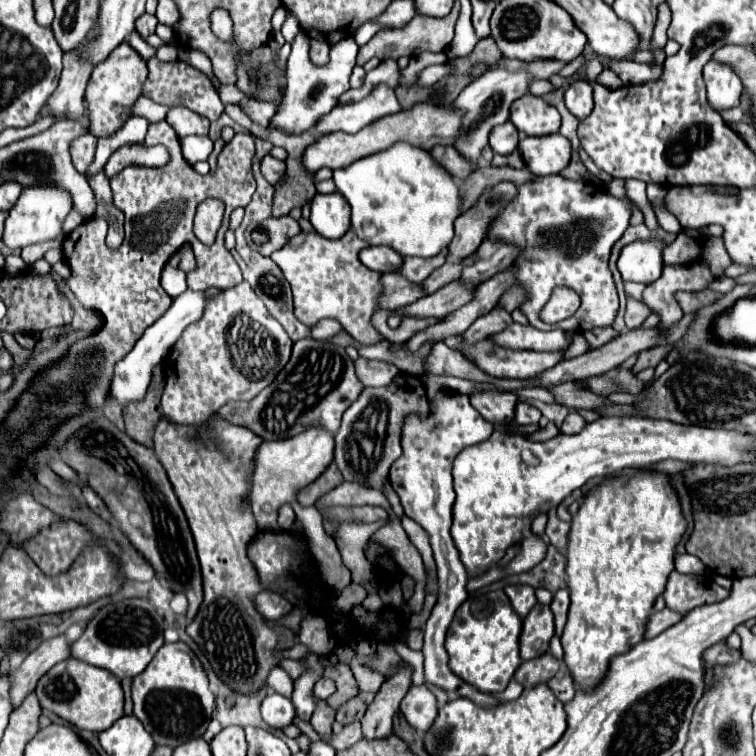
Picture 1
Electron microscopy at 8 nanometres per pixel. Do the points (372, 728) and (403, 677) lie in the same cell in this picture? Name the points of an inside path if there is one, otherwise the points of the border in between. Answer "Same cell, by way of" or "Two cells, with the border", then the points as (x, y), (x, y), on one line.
Same cell, by way of (372, 726)

